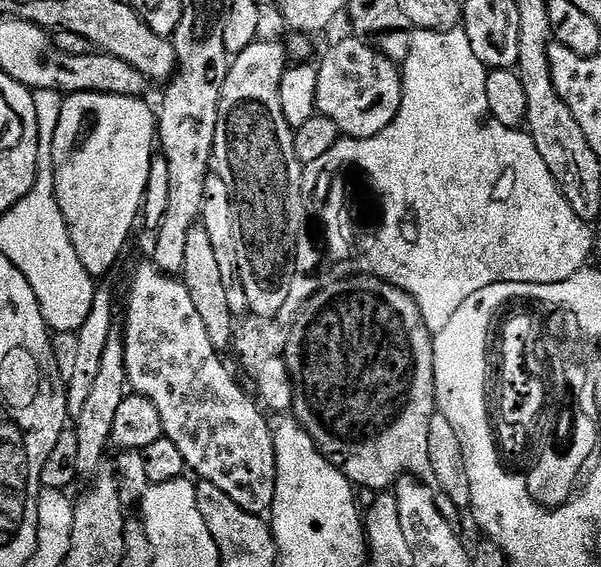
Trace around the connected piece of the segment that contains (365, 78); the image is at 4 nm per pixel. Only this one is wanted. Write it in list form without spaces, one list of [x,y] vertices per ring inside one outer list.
[[[360,38],[344,40],[336,44],[324,56],[324,61],[319,61],[316,73],[318,74],[318,94],[316,95],[316,111],[319,115],[330,118],[340,132],[353,140],[365,140],[390,126],[402,106],[404,81],[401,69],[392,60],[387,60],[380,52],[371,48],[371,43]]]

